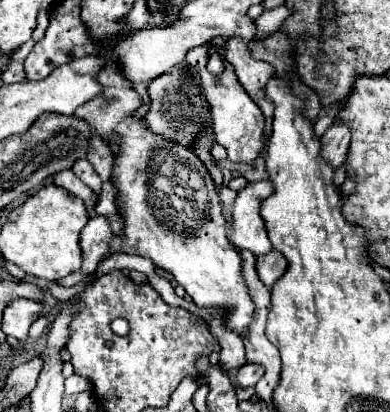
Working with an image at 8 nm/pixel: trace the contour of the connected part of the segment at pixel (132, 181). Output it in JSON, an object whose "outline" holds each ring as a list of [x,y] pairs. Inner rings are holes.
{"outline":[[[111,62],[99,72],[99,82],[103,84],[103,94],[93,98],[91,102],[85,102],[75,110],[75,116],[85,118],[91,122],[97,132],[103,136],[103,140],[109,140],[113,132],[121,134],[121,148],[119,154],[115,154],[115,166],[113,166],[113,184],[117,188],[117,206],[123,210],[125,220],[125,234],[121,238],[113,236],[111,240],[111,254],[113,252],[127,252],[137,254],[143,258],[151,258],[155,266],[171,272],[179,286],[187,290],[187,294],[193,298],[193,304],[197,308],[213,308],[221,310],[225,318],[225,326],[245,336],[247,326],[251,324],[255,316],[255,304],[249,296],[245,278],[243,278],[243,260],[239,252],[229,244],[227,240],[227,220],[223,214],[223,206],[219,200],[219,192],[215,186],[215,180],[211,178],[209,170],[203,166],[203,160],[189,152],[187,148],[173,144],[165,140],[159,134],[153,134],[145,128],[143,120],[133,120],[131,114],[141,106],[139,94],[133,90],[133,86],[119,74],[117,66]],[[157,202],[157,216],[151,210]]]}

